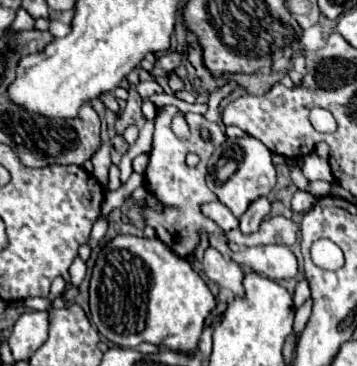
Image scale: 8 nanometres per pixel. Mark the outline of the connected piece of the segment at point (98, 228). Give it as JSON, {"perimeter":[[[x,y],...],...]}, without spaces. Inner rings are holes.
{"perimeter":[[[101,214],[100,217],[98,218],[98,221],[94,223],[90,237],[88,239],[88,243],[92,249],[99,244],[100,240],[105,235],[107,229],[108,229],[108,222],[106,221],[103,214]]]}

